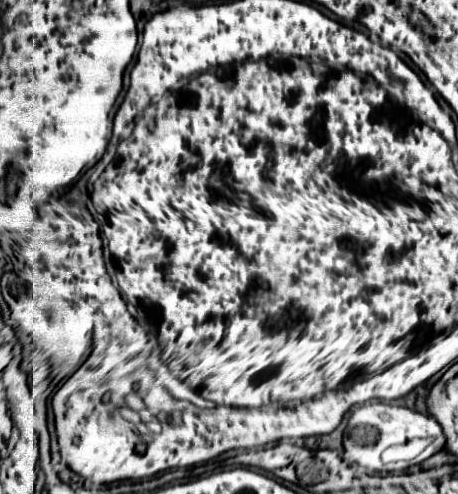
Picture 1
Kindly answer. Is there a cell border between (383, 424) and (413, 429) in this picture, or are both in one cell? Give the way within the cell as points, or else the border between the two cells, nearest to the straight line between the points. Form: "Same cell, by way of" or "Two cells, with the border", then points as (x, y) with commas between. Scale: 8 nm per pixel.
Same cell, by way of (411, 426)

